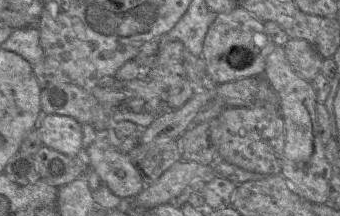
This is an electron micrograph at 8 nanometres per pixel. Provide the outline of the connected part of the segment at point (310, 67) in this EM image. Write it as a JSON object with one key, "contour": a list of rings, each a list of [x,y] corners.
{"contour":[[[289,38],[283,49],[290,66],[302,78],[310,81],[321,73],[323,58],[306,40]]]}

